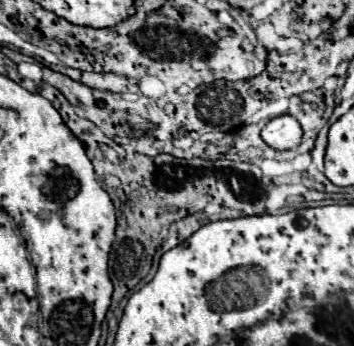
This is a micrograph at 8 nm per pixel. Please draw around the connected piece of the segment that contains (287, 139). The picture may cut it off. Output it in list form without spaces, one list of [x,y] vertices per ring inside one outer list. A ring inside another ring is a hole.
[[[279,115],[273,117],[261,131],[261,137],[267,145],[275,147],[275,149],[295,149],[301,143],[303,131],[301,125],[295,117],[291,115]]]

